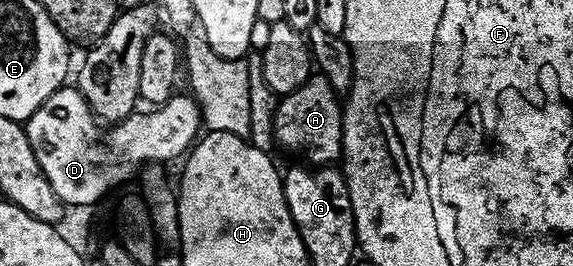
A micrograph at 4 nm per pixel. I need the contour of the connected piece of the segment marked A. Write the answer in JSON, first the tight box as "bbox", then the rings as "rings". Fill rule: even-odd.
{"bbox":[275,72,344,166],"rings":[[[318,72],[313,73],[294,92],[283,95],[275,118],[275,141],[288,150],[300,150],[305,163],[327,166],[341,157],[344,144],[342,102]]]}

